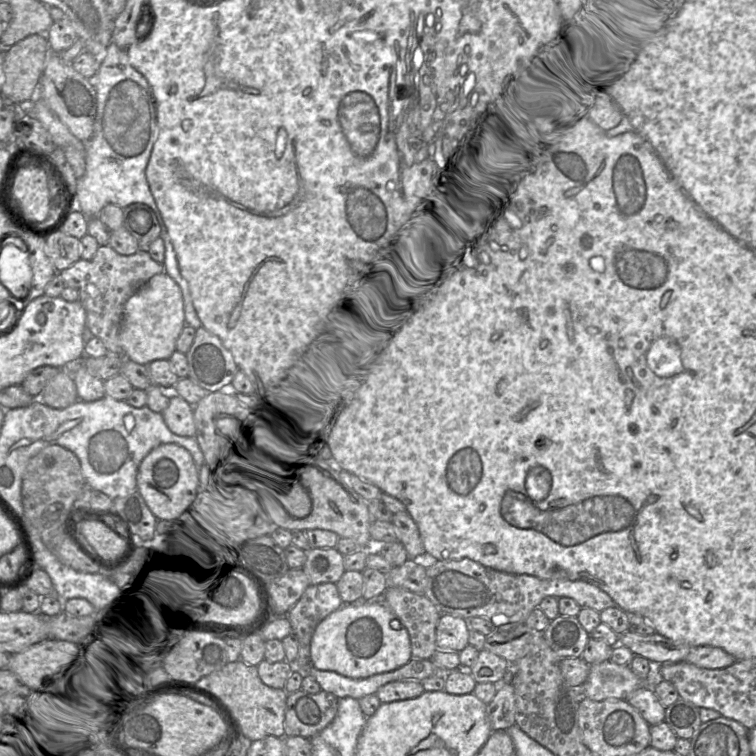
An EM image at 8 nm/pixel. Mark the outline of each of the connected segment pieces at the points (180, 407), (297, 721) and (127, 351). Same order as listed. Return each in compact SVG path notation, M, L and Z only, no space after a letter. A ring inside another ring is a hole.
M170 392L170 402L162 416L172 433L182 437L195 437L193 408L194 406L191 406L182 397Z
M302 689L288 694L284 716L285 736L311 739L326 728L338 711L335 695L321 690L308 693Z
M166 273L153 276L126 302L123 308L119 341L126 360L148 366L157 360L169 360L176 349L176 342L185 327L183 296L178 284Z

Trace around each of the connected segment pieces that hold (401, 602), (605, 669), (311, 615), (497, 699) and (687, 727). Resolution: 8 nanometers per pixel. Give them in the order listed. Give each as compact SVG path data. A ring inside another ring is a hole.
M388 587L383 596L408 631L412 658L430 659L438 649L436 626L441 614L435 605L422 593L398 587Z
M606 660L591 664L587 680L583 684L585 698L601 701L608 698L626 699L637 689L646 687L629 665Z
M334 583L309 585L301 598L285 615L298 641L295 669L307 669L310 663L310 643L317 625L344 605Z
M500 683L496 695L487 704L487 716L492 731L507 730L515 724L516 700L511 683Z
M679 698L666 707L664 721L678 738L691 739L702 724L700 708L692 702Z

